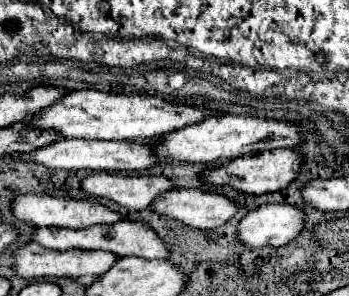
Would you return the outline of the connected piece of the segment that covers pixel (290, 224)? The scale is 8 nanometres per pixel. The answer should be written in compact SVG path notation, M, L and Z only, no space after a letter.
M263 204L245 214L239 222L235 240L245 248L283 246L303 228L305 210L291 204Z

